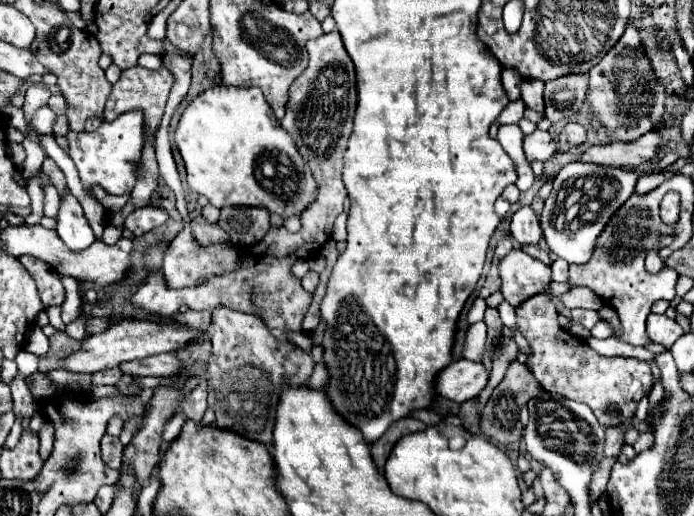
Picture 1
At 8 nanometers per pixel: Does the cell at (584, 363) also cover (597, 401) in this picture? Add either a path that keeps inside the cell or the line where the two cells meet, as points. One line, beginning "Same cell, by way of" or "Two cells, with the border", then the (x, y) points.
Same cell, by way of (596, 382)

